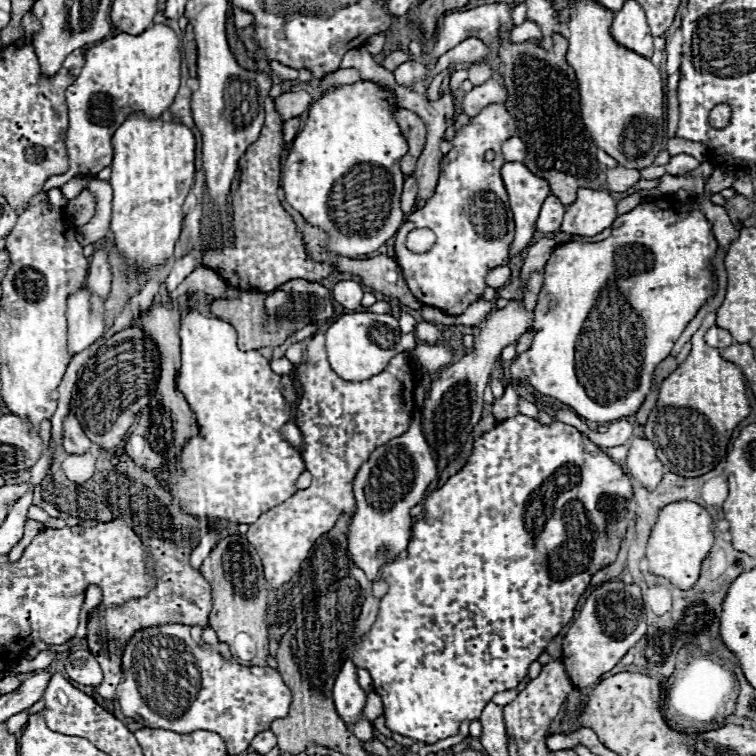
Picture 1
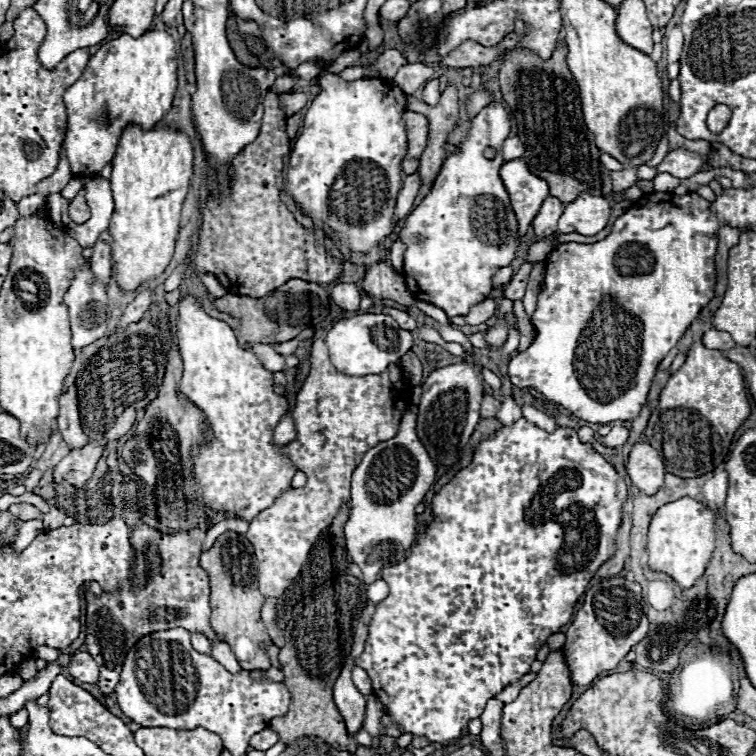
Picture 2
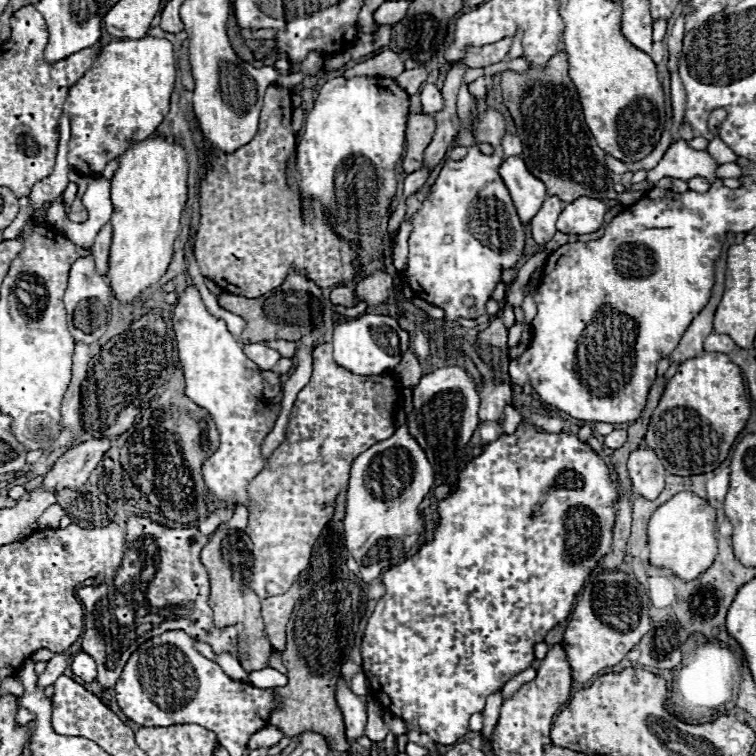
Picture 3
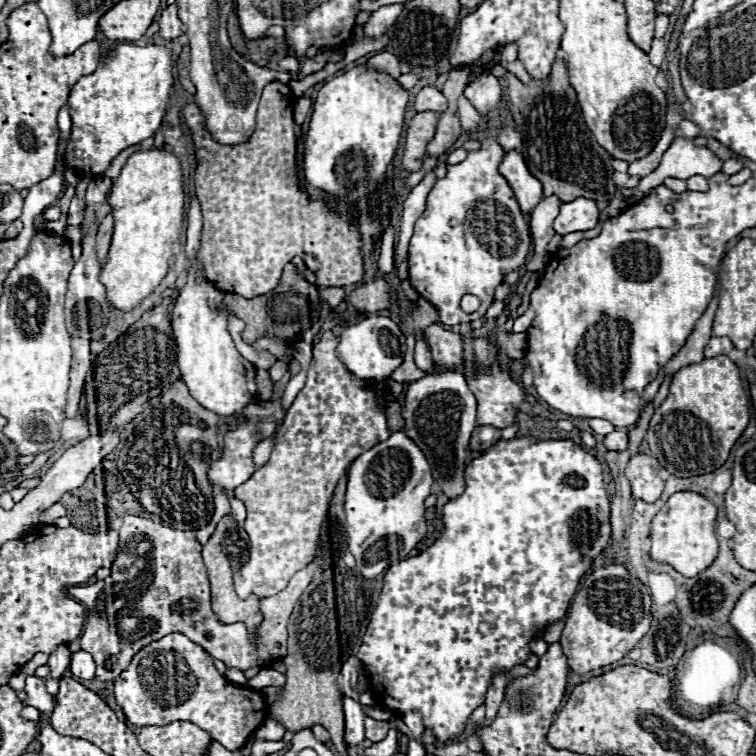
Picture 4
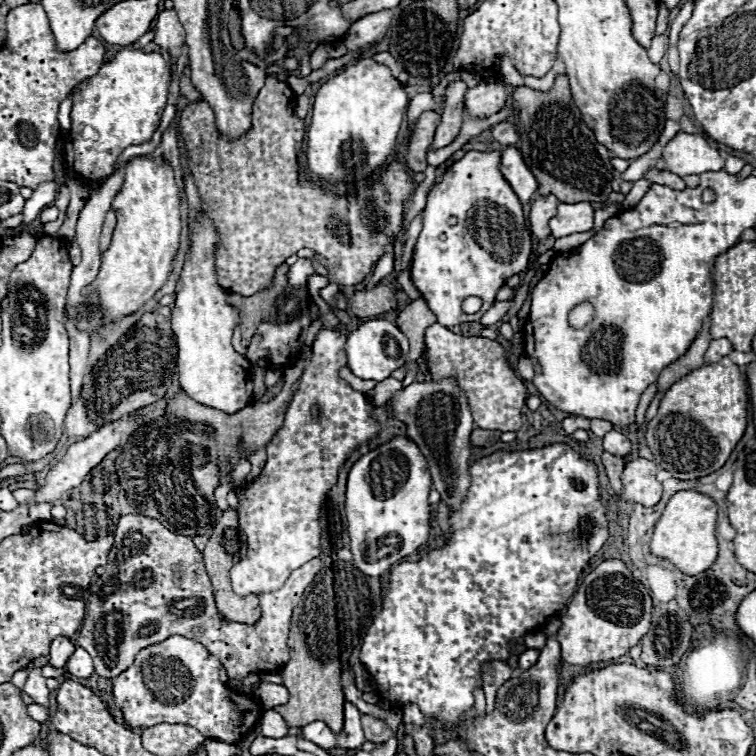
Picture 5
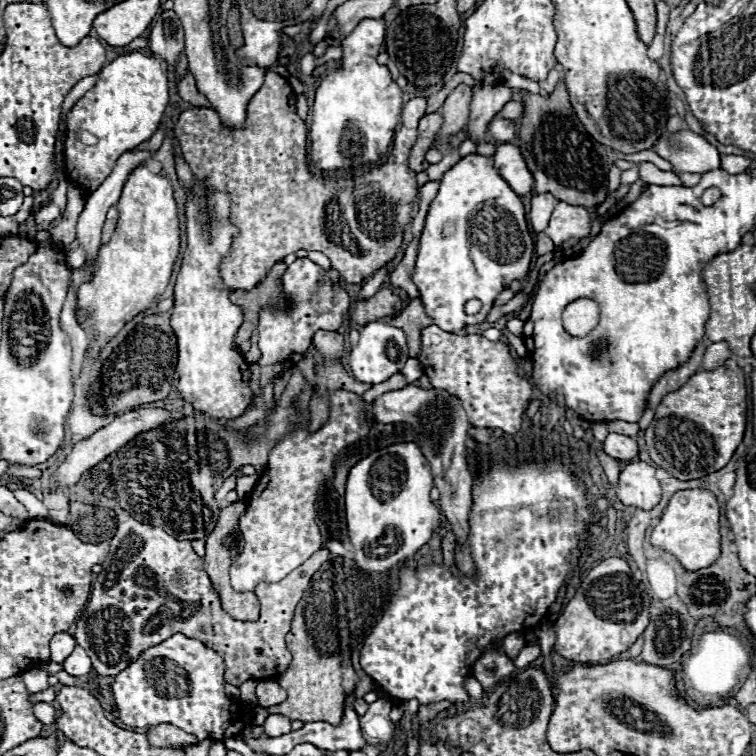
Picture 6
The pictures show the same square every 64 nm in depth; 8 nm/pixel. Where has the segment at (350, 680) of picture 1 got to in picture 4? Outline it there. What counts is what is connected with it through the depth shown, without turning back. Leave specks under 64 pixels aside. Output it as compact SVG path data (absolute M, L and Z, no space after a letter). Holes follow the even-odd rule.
M342 696L344 704L344 716L346 716L346 732L344 732L344 742L348 746L360 744L364 740L364 710L358 700L352 700L350 696Z

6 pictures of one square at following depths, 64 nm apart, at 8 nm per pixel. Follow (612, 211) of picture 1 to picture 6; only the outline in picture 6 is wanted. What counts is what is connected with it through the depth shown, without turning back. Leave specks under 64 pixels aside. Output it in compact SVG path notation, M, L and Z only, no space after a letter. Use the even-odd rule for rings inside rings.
M560 202L550 218L550 224L546 228L546 234L554 240L554 244L560 244L572 236L586 236L590 232L590 210L584 206L570 206L566 202Z

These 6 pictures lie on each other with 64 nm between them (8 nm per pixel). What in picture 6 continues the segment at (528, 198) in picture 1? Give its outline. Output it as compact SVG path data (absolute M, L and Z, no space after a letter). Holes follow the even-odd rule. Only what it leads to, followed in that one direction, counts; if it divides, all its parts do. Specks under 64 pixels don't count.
M498 144L494 154L494 164L500 170L502 178L512 186L512 190L524 198L532 192L534 178L526 168L526 162L520 154L520 148L514 144Z

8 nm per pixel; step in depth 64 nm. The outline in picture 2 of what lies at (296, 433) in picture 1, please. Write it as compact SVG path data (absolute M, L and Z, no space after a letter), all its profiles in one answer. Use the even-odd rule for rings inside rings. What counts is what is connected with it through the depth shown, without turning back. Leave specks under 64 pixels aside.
M290 412L280 420L280 424L276 426L274 430L274 442L276 444L288 444L296 440L296 430L294 430L294 424L292 424L292 418L290 418Z

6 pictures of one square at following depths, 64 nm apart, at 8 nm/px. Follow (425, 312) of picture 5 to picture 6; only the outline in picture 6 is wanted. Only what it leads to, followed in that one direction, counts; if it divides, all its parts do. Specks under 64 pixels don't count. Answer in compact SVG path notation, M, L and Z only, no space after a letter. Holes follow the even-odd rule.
M416 298L412 300L400 316L388 320L392 326L396 328L402 328L406 332L406 338L408 338L408 346L410 346L410 358L416 358L420 354L420 330L424 326L430 326L432 324L432 318L426 316L424 308L422 308L422 300Z

